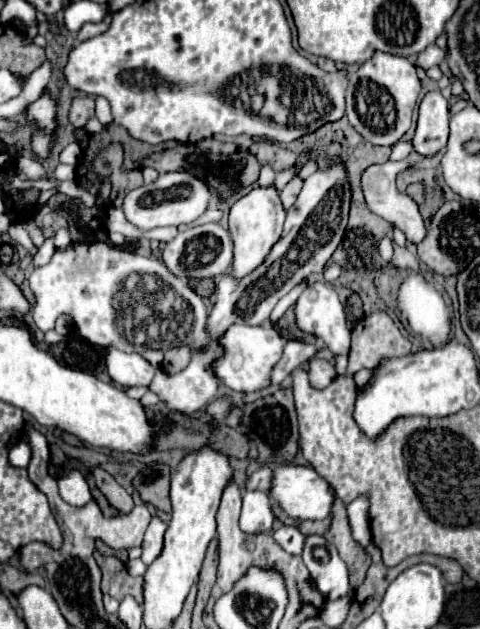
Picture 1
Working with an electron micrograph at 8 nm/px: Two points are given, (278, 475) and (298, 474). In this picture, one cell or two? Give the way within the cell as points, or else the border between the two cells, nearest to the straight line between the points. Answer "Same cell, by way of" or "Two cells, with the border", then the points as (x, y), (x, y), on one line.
Same cell, by way of (288, 473)

